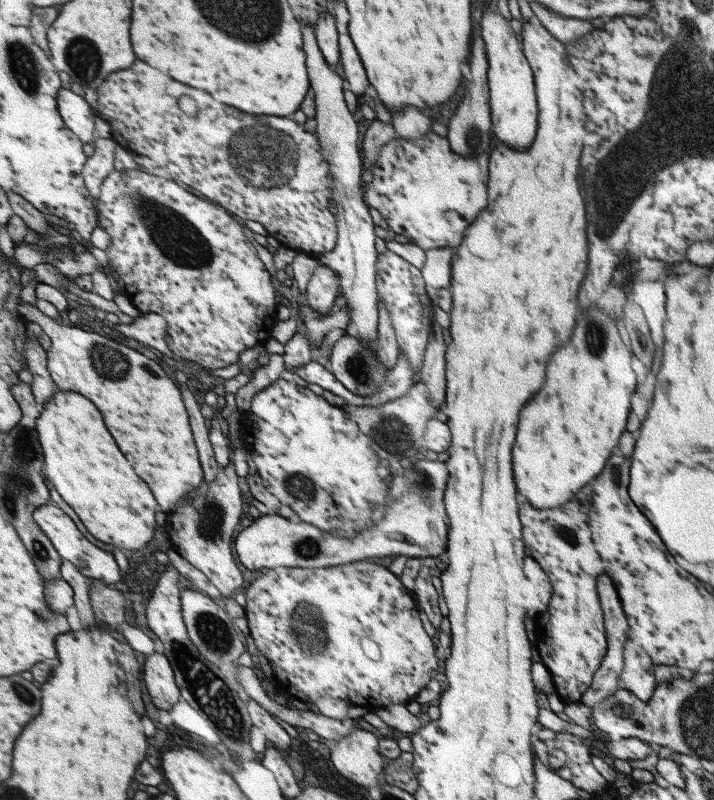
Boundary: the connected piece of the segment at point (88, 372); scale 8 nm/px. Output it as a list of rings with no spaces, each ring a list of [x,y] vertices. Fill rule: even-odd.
[[[21,297],[17,303],[20,315],[26,321],[40,325],[51,339],[49,369],[59,388],[79,392],[100,404],[98,410],[108,416],[108,426],[128,456],[134,456],[134,460],[140,462],[148,460],[152,464],[158,464],[160,458],[160,464],[168,466],[166,484],[158,486],[158,482],[152,482],[152,488],[156,488],[164,512],[176,512],[180,502],[206,480],[190,412],[176,380],[156,360],[126,344],[77,325],[64,325]]]

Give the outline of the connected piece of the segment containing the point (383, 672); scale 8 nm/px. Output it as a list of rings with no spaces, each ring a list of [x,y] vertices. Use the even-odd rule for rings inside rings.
[[[362,560],[334,568],[272,568],[262,578],[252,582],[246,589],[245,595],[247,596],[246,618],[249,622],[250,634],[256,640],[257,648],[272,664],[279,681],[287,683],[289,689],[298,696],[300,701],[316,703],[323,696],[331,696],[332,698],[348,699],[353,704],[367,708],[372,713],[373,710],[384,708],[389,704],[406,705],[406,702],[410,702],[421,689],[428,685],[430,680],[435,678],[436,672],[438,672],[438,658],[434,654],[434,644],[422,626],[414,598],[404,588],[400,578],[394,576],[390,570],[386,570],[386,567]]]

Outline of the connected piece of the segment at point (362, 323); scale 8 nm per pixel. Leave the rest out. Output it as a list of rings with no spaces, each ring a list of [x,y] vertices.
[[[304,26],[304,32],[308,32],[308,64],[312,64],[312,84],[316,84],[316,94],[318,94],[318,136],[320,136],[323,144],[323,151],[327,159],[331,162],[333,175],[336,177],[336,188],[333,188],[334,196],[334,211],[337,214],[340,227],[340,240],[338,246],[332,252],[325,252],[317,256],[320,266],[326,265],[333,268],[341,276],[342,295],[348,297],[351,306],[351,315],[353,324],[351,325],[351,332],[354,331],[356,338],[360,338],[360,344],[363,344],[369,351],[379,353],[380,346],[378,341],[378,289],[376,284],[376,234],[374,233],[374,221],[369,213],[369,206],[366,204],[362,187],[363,162],[360,154],[360,126],[358,120],[354,118],[354,112],[348,108],[346,102],[347,85],[344,78],[330,66],[323,50],[321,49],[319,38],[317,37],[317,28],[312,26]]]

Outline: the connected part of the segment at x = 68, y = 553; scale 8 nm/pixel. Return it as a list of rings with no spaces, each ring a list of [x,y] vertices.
[[[52,503],[48,504],[48,506],[42,506],[42,508],[36,512],[36,522],[38,522],[38,524],[44,528],[46,534],[52,538],[52,542],[56,544],[56,548],[60,550],[62,557],[77,566],[80,572],[87,578],[122,586],[123,570],[120,564],[118,564],[114,553],[110,552],[110,550],[104,550],[104,548],[100,548],[100,546],[96,546],[94,542],[90,542],[90,540],[86,538],[86,534],[78,528],[76,520],[74,520],[70,514],[66,514],[57,504],[56,506],[52,506]]]

